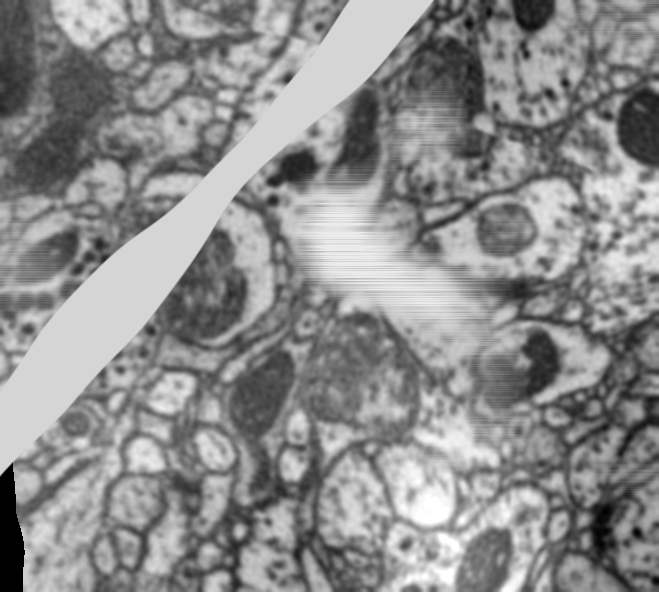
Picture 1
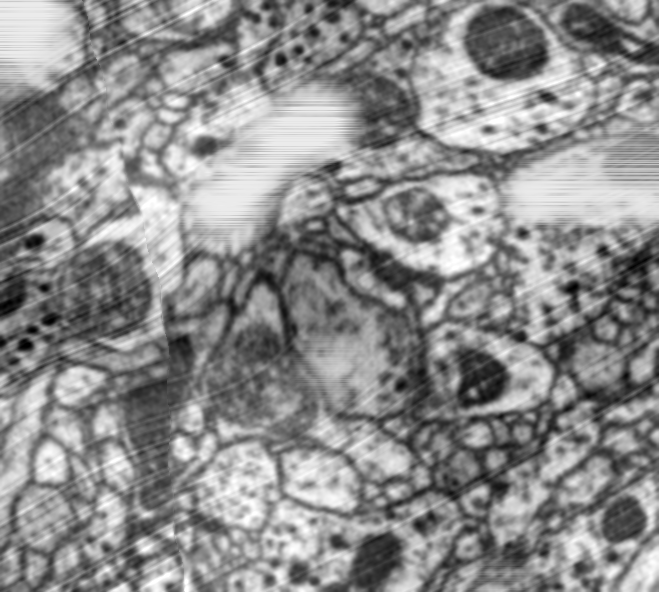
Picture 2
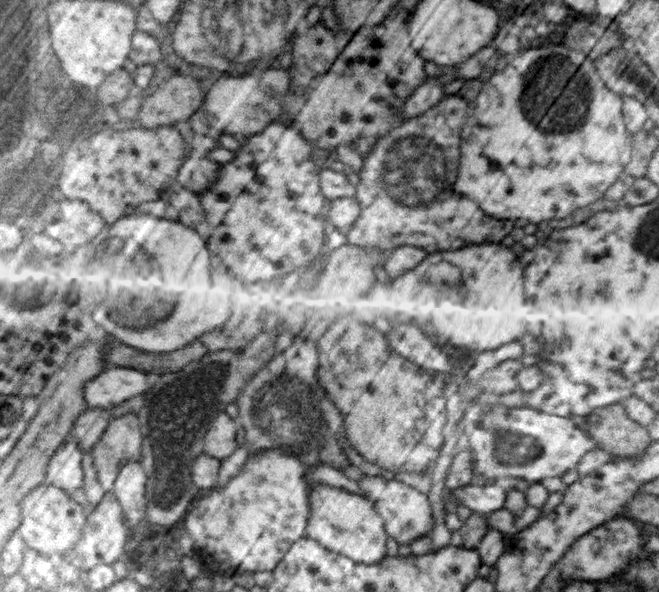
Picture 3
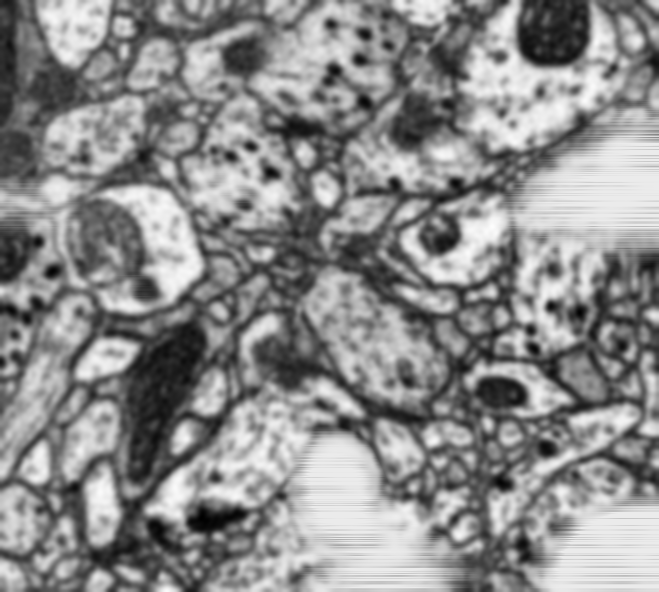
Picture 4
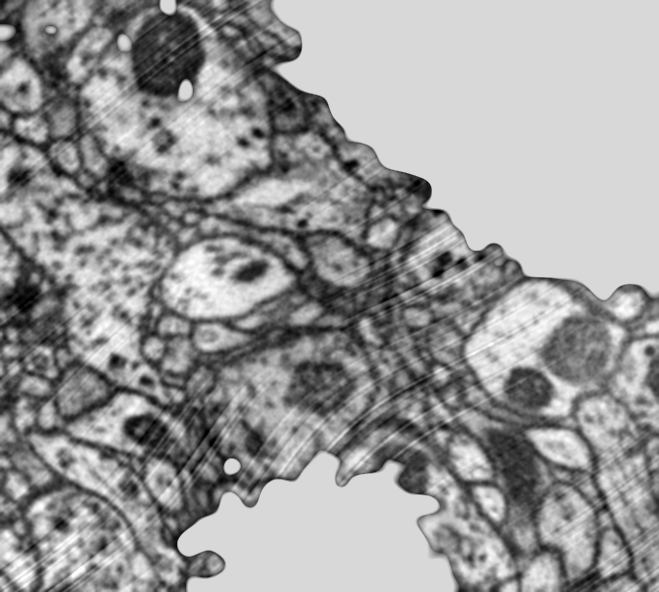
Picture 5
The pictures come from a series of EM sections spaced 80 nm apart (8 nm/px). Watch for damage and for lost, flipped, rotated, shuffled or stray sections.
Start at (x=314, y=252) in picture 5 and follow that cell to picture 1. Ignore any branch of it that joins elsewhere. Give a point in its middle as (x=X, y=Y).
(x=395, y=229)

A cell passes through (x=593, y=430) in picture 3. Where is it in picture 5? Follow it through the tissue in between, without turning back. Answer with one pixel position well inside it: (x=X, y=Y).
(x=78, y=387)

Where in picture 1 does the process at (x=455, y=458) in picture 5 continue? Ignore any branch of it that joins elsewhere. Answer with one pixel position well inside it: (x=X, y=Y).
(x=298, y=427)

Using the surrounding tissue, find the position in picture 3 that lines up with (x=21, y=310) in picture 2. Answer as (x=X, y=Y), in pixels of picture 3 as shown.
(x=54, y=294)

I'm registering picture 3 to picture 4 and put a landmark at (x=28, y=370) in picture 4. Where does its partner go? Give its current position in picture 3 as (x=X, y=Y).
(x=51, y=390)

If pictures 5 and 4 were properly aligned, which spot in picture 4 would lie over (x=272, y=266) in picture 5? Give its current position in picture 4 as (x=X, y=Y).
(x=428, y=227)

